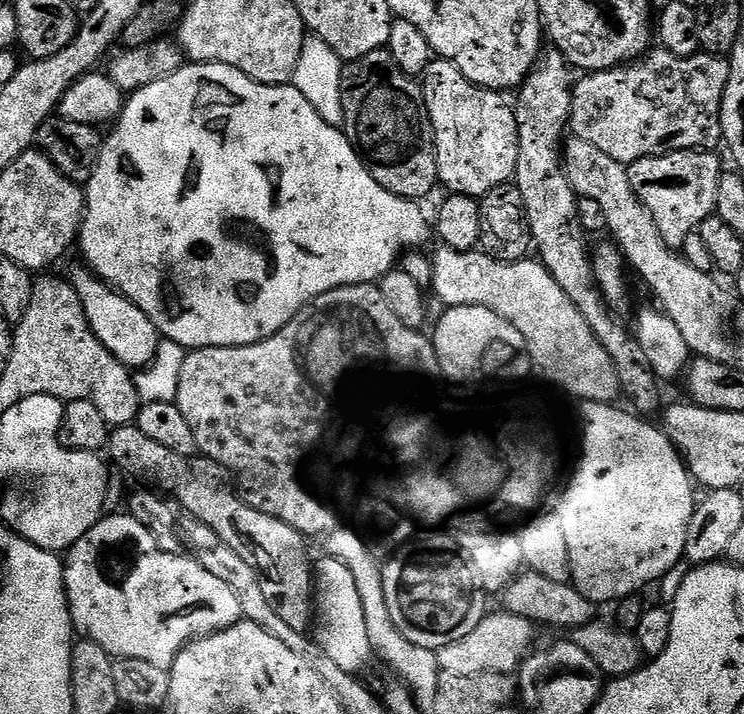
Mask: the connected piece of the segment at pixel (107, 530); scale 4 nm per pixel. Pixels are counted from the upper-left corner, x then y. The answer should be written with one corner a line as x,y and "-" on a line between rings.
125,514
125,516
105,515
73,548
68,549
64,560
64,589
68,595
73,629
83,639
94,641
98,646
102,646
102,650
106,650
114,658
121,660
138,658
142,662
150,662
150,666
158,666
168,670
171,669
172,664
178,658
180,651
187,647
188,644
191,644
193,640
200,640
204,636
213,636
215,632
221,632
230,626
240,623
242,606
238,606
238,598
234,598
234,590
230,590
230,586
226,586
226,582
222,582
222,578
214,578
214,574
210,574
207,563
200,561
199,564
196,561
199,559
193,558
188,554
175,556
172,552
163,552
160,549
160,544
161,541
157,536
146,526
142,526
142,522
138,522
135,516
131,514

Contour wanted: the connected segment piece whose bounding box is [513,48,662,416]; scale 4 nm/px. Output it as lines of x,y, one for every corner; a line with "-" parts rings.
555,48
543,51
536,67
517,91
517,100
514,100
513,112
518,126
518,163
514,183
526,202
528,225
531,226
533,243
539,252
537,255
541,264
578,306
593,334
611,356
621,391
630,398
635,406
633,409
639,415
651,416
662,406
659,376
635,333
610,312
611,307
596,284
594,260
586,240
588,234
580,220
580,198
570,186
563,166
560,137
564,132
566,134
569,125
573,86
574,74
564,55

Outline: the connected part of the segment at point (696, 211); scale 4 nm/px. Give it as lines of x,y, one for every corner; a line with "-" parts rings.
688,149
639,159
629,165
628,176
633,180
636,194
658,223
668,248
683,249
689,234
697,231
701,222
715,213
718,182
724,173
724,166
716,154
707,149

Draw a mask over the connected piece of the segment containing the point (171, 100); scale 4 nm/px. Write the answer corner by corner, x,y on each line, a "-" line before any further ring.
188,62
181,66
177,72
170,74
170,78
162,78
162,82
154,82
150,86
140,88
138,91
131,93
127,97
126,103
123,105
123,111
115,121
114,127
111,129
112,137
105,139
100,146
100,157
96,163
96,169
91,178
88,179
86,185
86,203
84,206
84,215
82,217
82,227
78,233
78,249
84,255
83,263
95,275
99,276
105,284
122,293
127,300
134,302
134,306
138,306
146,314
146,318
150,318
150,322
154,322
157,332
165,340
173,340
176,344
181,344
185,350
195,350
198,348
233,348
234,346
250,346
262,342
266,338
270,338
274,334
278,334
278,330
282,330
282,326
290,323
302,309
306,307
314,298
318,298
322,294
326,294
335,288
345,288
351,284
371,284
379,282
387,272
393,271
397,267
398,261
401,259
405,250
420,250
425,246
428,240
428,230
430,224
423,217
419,203
414,200
404,200
400,196
390,194
390,190
386,190
381,184
370,174
364,159
358,154
357,148
348,141
347,136
337,125
331,124
326,118
322,118
322,114
318,114
318,110
314,110
314,106
310,106
310,102
304,100
300,89
287,84
260,84
257,80
252,80
249,76
241,76
234,66
226,66
225,64
202,64
199,62

